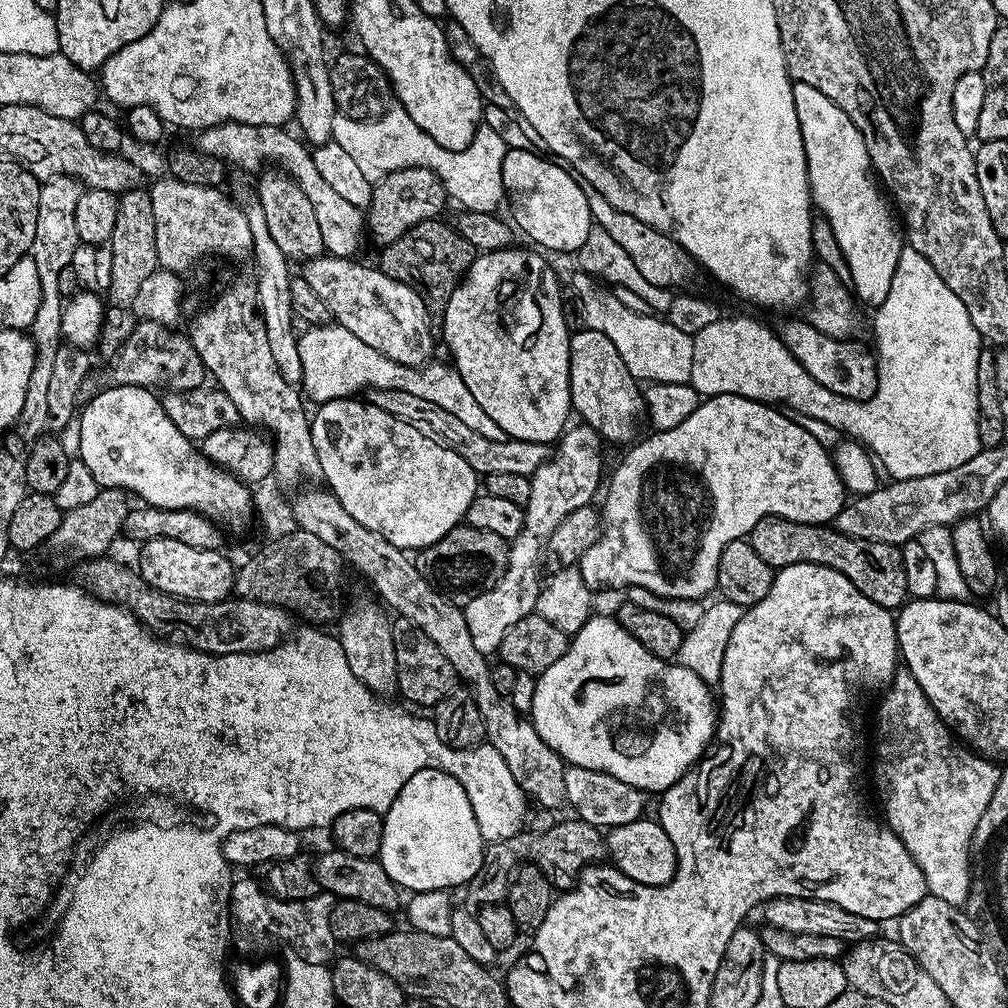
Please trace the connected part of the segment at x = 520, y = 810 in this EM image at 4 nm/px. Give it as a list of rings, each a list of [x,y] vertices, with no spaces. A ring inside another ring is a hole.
[[[485,742],[477,744],[475,748],[452,748],[448,762],[454,764],[454,770],[444,772],[462,782],[466,796],[470,798],[474,816],[478,818],[478,830],[485,845],[497,844],[525,831],[526,821],[530,816],[529,797],[525,796],[522,786],[514,782],[510,766],[502,762],[502,754],[498,754],[498,750],[494,750],[492,744]]]

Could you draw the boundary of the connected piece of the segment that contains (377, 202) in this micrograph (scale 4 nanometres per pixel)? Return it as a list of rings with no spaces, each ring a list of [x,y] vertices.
[[[424,167],[400,168],[383,177],[372,189],[372,200],[366,209],[366,228],[380,246],[393,244],[406,230],[412,229],[422,221],[437,219],[448,195],[444,183]]]

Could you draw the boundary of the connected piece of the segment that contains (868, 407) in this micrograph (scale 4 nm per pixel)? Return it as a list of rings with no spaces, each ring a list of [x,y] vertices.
[[[904,246],[900,250],[894,282],[890,282],[890,294],[886,294],[886,302],[882,302],[875,312],[870,328],[872,324],[876,331],[874,352],[878,357],[880,377],[875,394],[868,400],[843,398],[827,390],[790,354],[777,331],[771,331],[748,316],[722,316],[692,337],[694,351],[689,384],[706,398],[734,394],[760,403],[786,404],[789,411],[798,412],[846,435],[843,437],[864,444],[883,459],[892,480],[922,478],[957,469],[982,449],[978,435],[978,358],[982,341],[978,330],[974,330],[974,322],[970,322],[962,298],[942,282],[938,270],[934,270],[918,250]]]

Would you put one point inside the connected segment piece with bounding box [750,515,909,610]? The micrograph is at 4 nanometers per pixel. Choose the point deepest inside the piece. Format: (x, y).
(876, 568)

